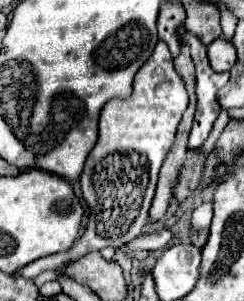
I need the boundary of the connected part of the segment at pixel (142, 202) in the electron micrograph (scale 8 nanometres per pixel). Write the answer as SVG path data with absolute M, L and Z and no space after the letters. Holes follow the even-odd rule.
M159 40L149 60L135 74L133 94L125 100L111 100L101 110L99 140L87 156L83 174L79 178L83 198L91 208L85 234L79 238L79 244L67 252L43 256L27 264L21 270L23 278L33 280L45 270L61 270L77 258L105 246L121 248L137 236L137 230L147 224L147 212L157 186L157 174L173 146L175 132L187 104L189 96L185 82L173 68L173 58L167 44ZM89 158L93 162L89 162Z

